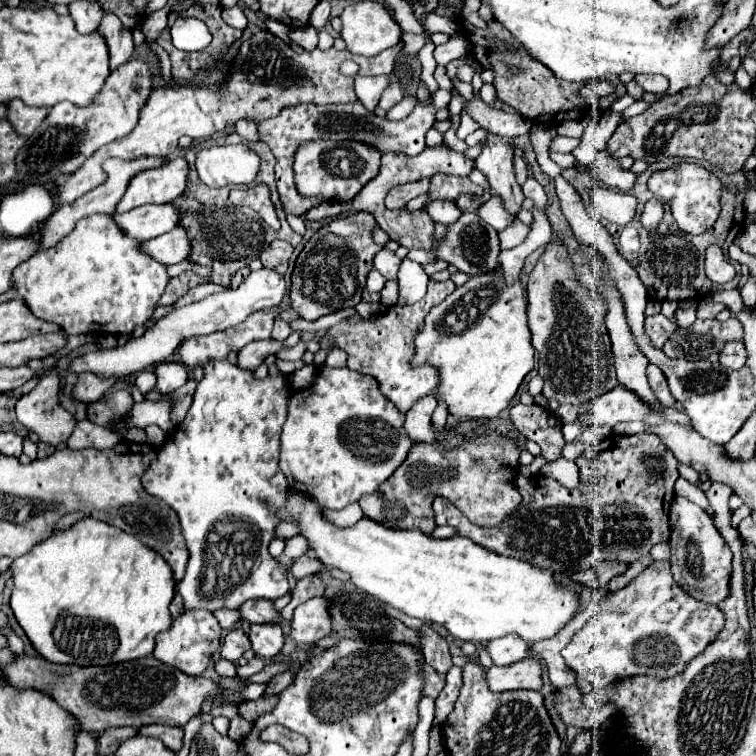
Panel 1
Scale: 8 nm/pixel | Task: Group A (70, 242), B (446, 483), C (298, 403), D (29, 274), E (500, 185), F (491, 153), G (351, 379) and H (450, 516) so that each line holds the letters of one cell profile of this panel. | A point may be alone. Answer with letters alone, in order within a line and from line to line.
A D
B
C G
E F
H

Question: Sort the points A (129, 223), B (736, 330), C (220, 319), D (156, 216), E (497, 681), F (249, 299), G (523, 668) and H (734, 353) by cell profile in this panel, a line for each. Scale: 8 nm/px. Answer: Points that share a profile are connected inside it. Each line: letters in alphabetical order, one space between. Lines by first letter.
A D
B
C F
E G
H

